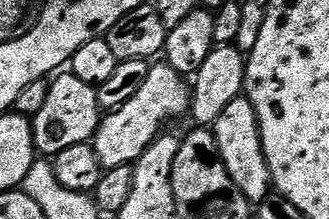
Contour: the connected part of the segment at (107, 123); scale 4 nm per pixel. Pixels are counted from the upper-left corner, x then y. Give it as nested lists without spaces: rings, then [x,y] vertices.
[[[157,63],[150,67],[143,87],[136,92],[135,98],[131,98],[131,102],[123,102],[121,108],[102,115],[101,125],[91,141],[102,169],[136,164],[147,146],[151,146],[151,142],[166,131],[168,120],[177,120],[188,113],[191,88],[186,77],[169,64]]]

